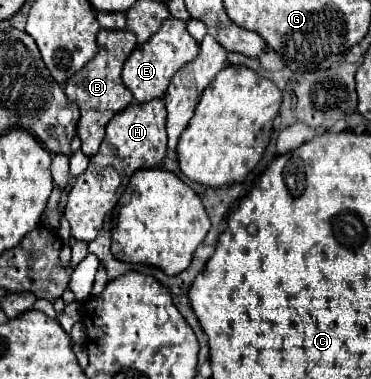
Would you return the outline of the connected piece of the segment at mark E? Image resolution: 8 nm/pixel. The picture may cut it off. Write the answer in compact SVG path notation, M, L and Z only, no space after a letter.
M168 17L160 25L160 29L144 45L140 45L138 51L130 53L130 57L126 59L124 69L122 69L122 81L132 91L136 103L146 103L150 99L162 97L166 93L174 73L182 65L192 61L198 55L198 51L200 51L200 47L194 41L194 37L186 31L186 23L182 19Z

